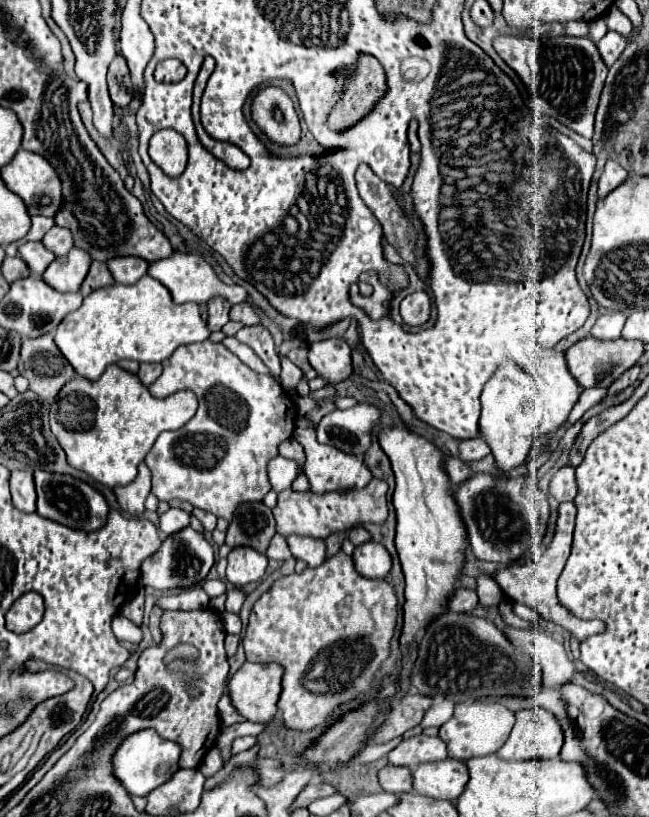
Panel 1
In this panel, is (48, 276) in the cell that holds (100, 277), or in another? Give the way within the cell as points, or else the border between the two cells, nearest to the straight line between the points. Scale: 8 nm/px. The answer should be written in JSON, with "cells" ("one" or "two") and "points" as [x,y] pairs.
{"cells":"two","points":[[80,292],[81,285],[83,284],[83,281],[85,280],[87,273],[89,272],[92,260]]}

